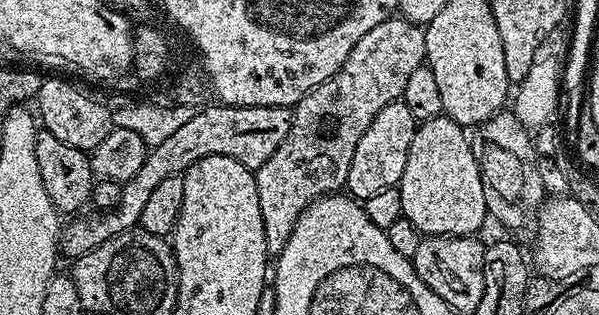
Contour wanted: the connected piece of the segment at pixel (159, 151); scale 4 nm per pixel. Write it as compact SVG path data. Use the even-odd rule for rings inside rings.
M215 105L208 106L205 110L197 109L190 120L182 124L182 128L176 129L168 139L162 140L162 144L154 147L144 159L142 168L138 168L138 172L134 172L134 176L123 183L122 196L113 210L93 209L92 214L84 212L73 217L69 221L72 223L63 227L58 245L59 253L63 257L65 254L68 260L75 260L98 248L98 244L106 244L106 240L127 230L137 229L150 192L154 192L154 188L158 188L162 180L175 174L183 175L184 171L206 156L230 156L238 160L238 164L255 172L262 168L262 164L266 164L266 160L270 160L270 156L274 156L274 152L278 152L278 144L282 144L282 140L286 140L290 132L292 110L289 107Z

